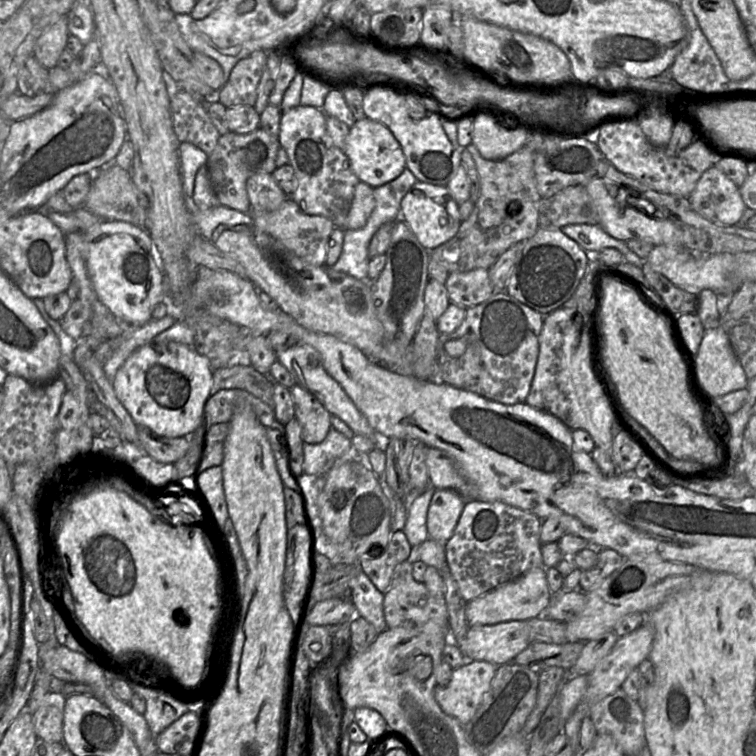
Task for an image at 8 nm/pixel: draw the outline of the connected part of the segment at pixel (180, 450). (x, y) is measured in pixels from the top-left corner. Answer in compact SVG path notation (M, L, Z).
M137 425L138 443L146 454L161 463L175 464L189 448L187 437L168 438L158 436L149 428Z

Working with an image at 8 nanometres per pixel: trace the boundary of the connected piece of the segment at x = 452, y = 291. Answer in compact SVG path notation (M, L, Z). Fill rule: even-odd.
M484 268L469 272L452 272L444 285L451 303L463 308L479 305L496 292L489 270Z

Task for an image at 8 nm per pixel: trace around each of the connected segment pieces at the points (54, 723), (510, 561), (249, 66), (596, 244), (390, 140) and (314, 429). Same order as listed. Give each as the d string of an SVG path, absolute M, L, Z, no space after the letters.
M48 692L33 713L34 730L38 738L48 742L63 741L63 717L66 697Z
M466 500L453 535L445 543L449 571L467 602L543 565L540 550L542 520L502 502Z
M257 50L236 64L227 82L216 93L216 99L226 109L237 106L254 107L267 55L268 52Z
M570 224L561 230L584 250L601 251L606 248L615 248L624 255L626 262L641 268L644 264L645 260L632 252L625 241L613 238L600 225Z
M367 117L356 120L353 126L350 127L344 153L348 157L351 169L359 181L372 188L389 183L406 169L405 155L393 133L383 124Z
M294 384L290 391L303 441L310 444L322 442L332 428L332 414L304 387Z

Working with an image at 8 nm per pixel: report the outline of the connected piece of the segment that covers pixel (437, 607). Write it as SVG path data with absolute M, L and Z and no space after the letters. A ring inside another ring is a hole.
M408 560L398 564L391 577L387 592L384 594L383 613L387 628L394 628L405 622L426 623L431 619L448 619L444 596L434 596L424 583L415 581L412 563Z

